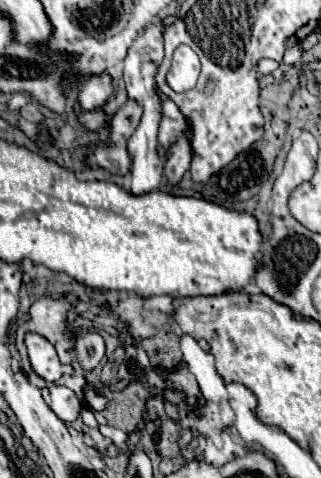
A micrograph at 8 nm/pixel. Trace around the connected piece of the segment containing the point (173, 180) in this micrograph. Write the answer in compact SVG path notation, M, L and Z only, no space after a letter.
M172 99L162 101L162 121L160 121L160 145L168 153L164 171L168 175L168 185L176 185L190 167L190 123L180 113Z

